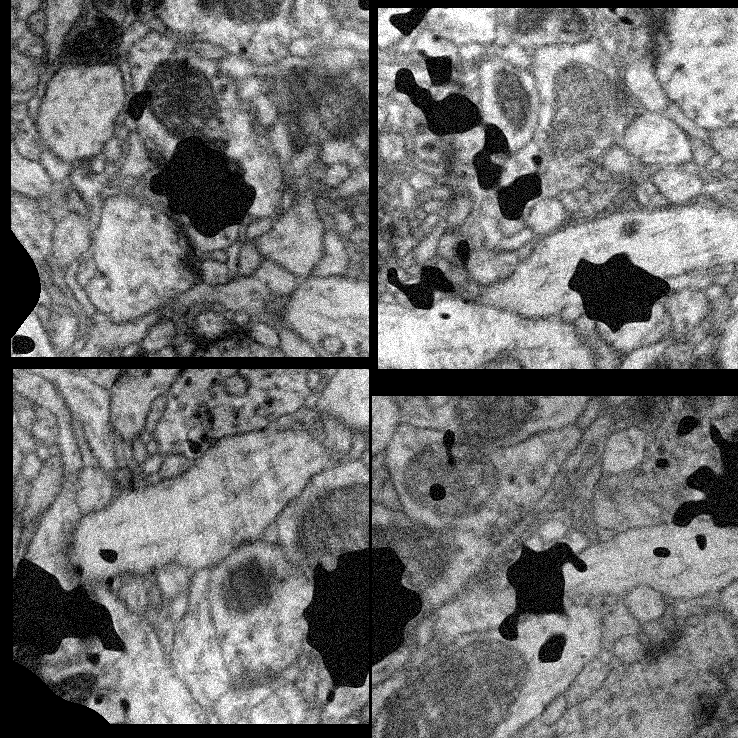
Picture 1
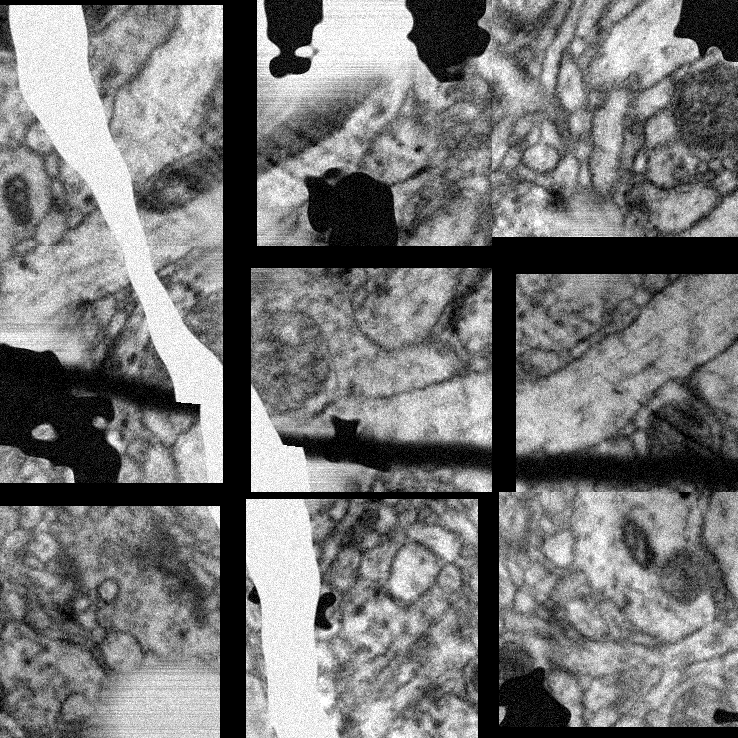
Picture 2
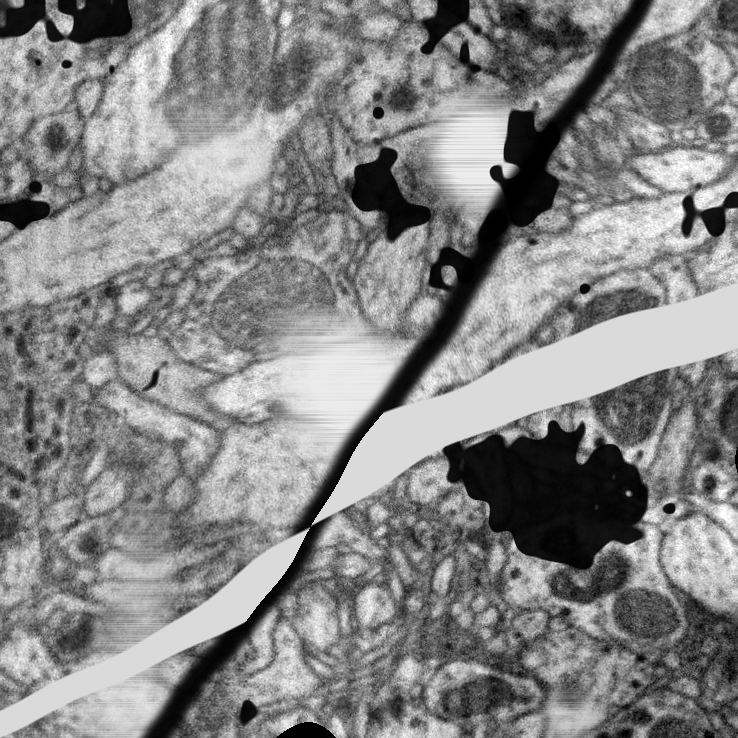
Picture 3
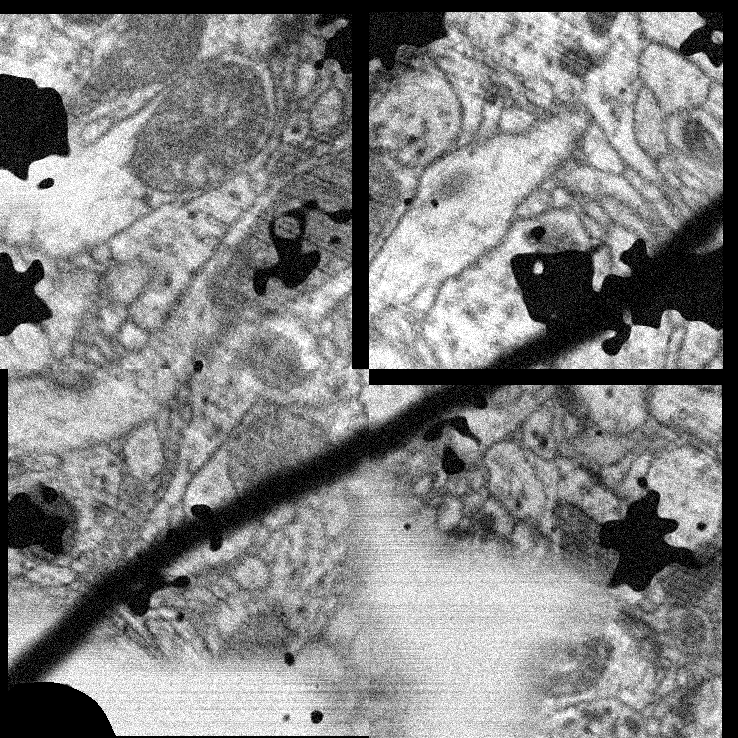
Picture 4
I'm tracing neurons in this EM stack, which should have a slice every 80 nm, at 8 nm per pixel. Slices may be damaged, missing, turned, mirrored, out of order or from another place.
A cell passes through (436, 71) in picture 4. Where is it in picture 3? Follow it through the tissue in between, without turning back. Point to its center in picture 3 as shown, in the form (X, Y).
(392, 87)

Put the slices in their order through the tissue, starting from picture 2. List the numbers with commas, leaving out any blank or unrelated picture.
2, 3, 1, 4

